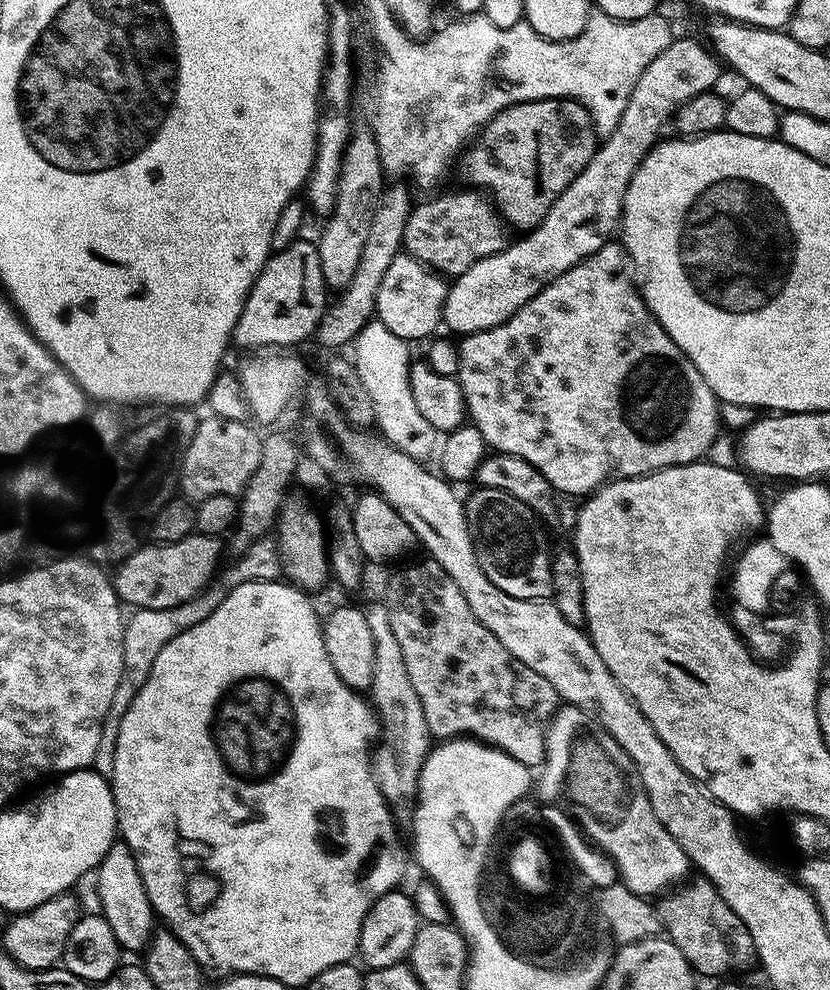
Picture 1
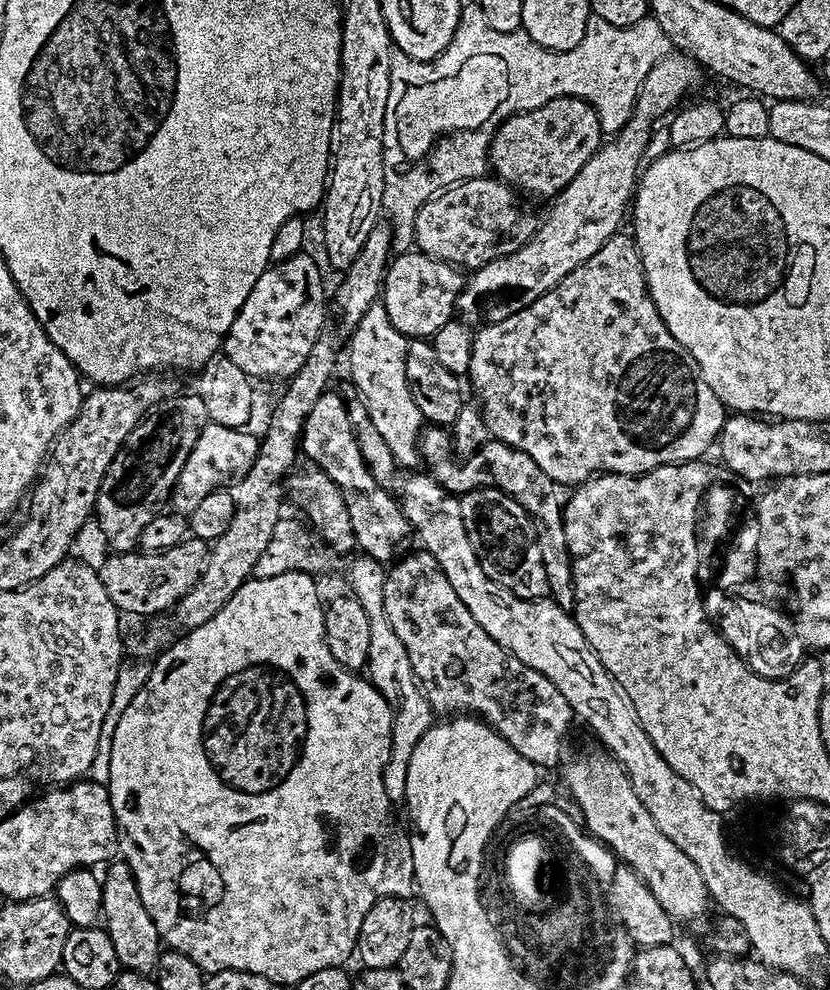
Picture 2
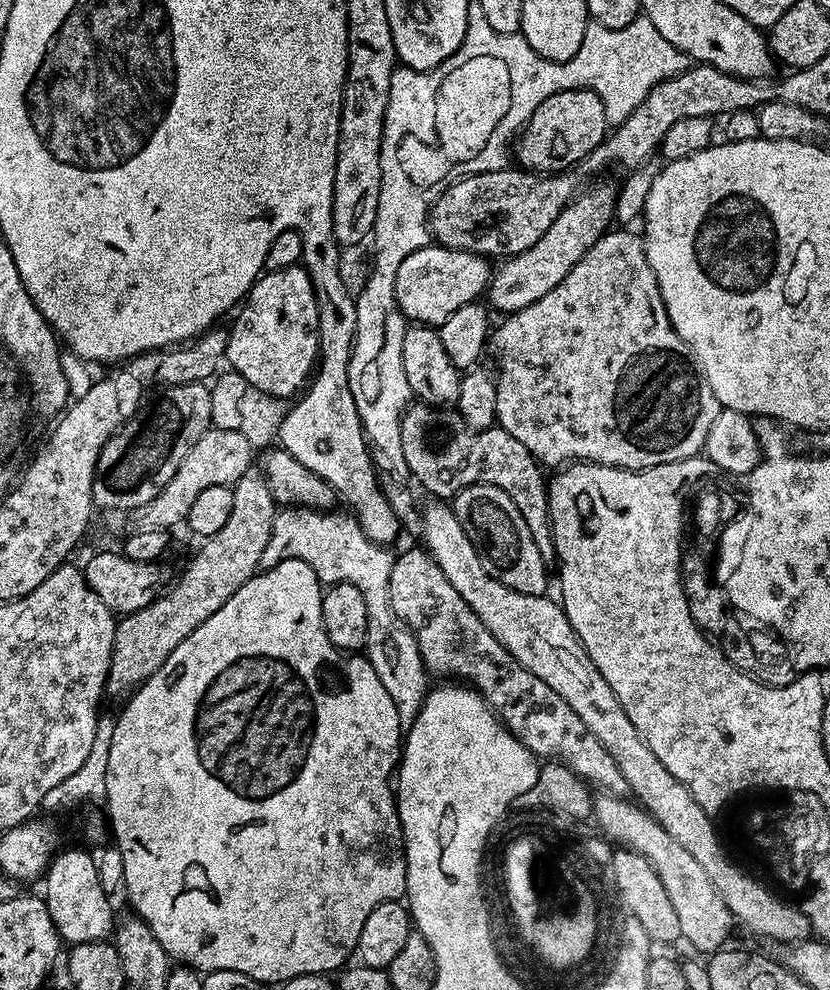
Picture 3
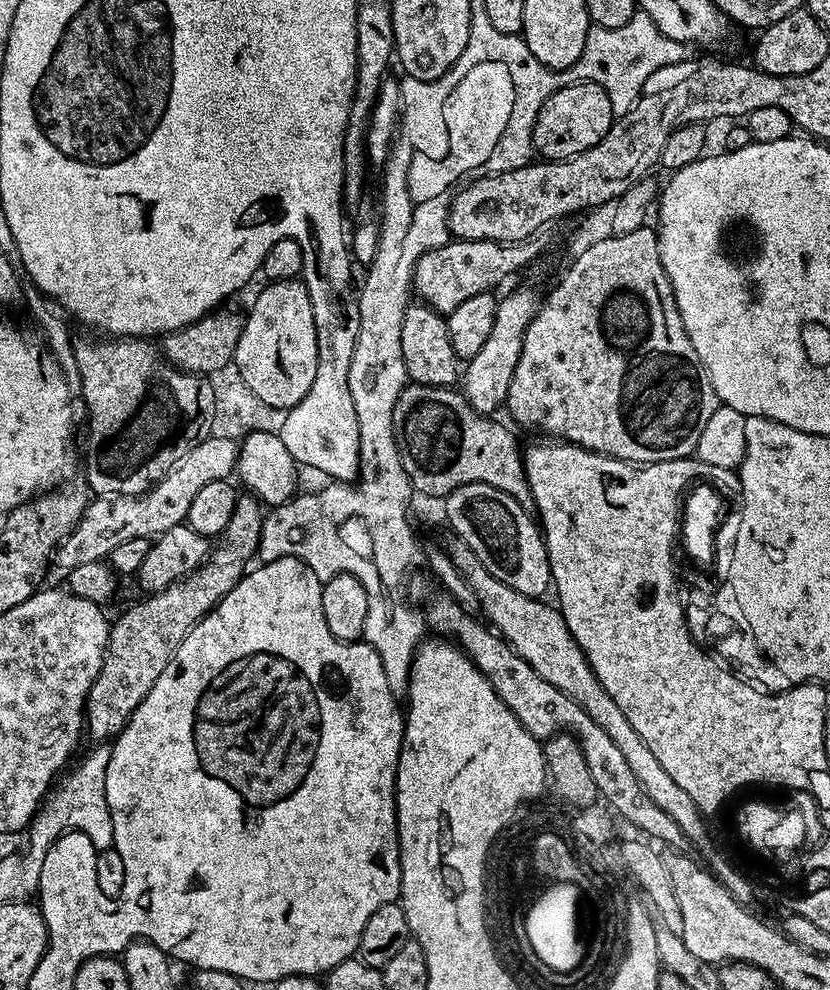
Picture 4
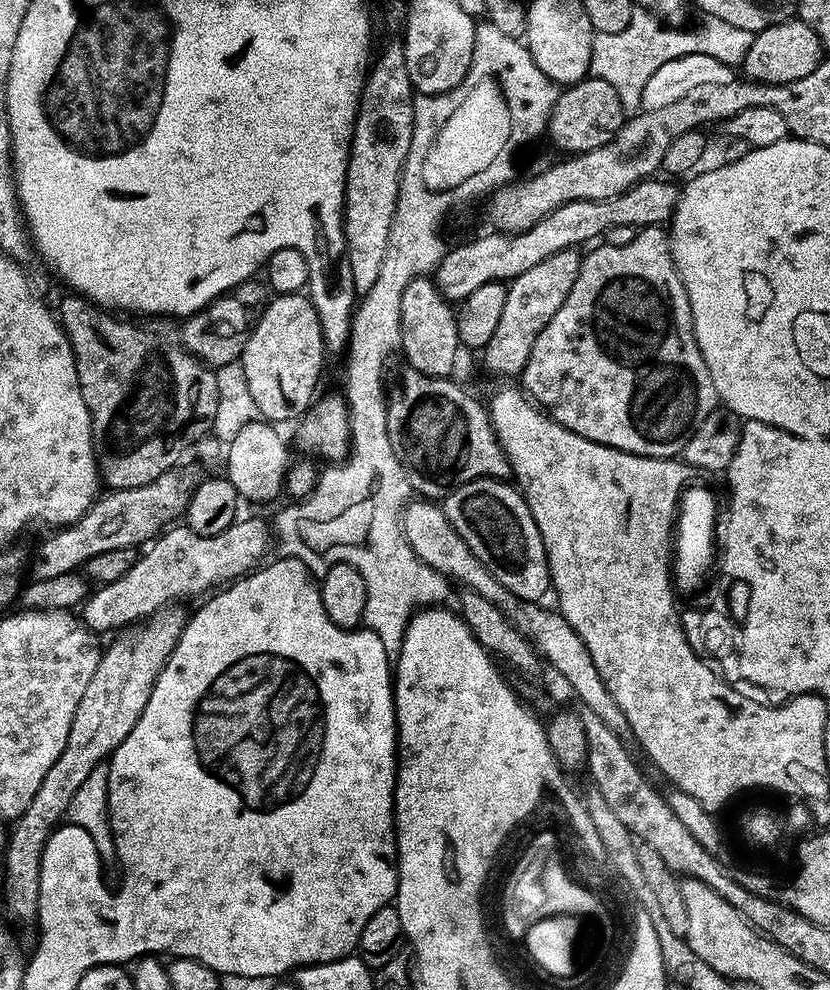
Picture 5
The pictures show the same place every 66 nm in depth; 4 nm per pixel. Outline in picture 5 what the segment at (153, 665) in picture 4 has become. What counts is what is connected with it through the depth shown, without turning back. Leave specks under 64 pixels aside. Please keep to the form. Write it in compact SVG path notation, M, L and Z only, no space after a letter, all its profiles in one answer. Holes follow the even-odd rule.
M183 607L157 608L152 616L123 629L115 637L117 640L101 651L98 670L94 670L94 678L90 678L78 701L78 710L74 710L66 750L62 750L58 762L54 762L46 778L42 778L38 794L30 798L30 806L26 806L24 813L11 825L8 849L4 852L4 908L13 921L37 919L42 850L52 831L67 817L70 802L74 794L78 794L78 786L86 782L90 770L105 763L116 748L126 742L130 730L138 726L138 718L142 718L142 710L146 710L146 702L150 702L157 678L184 637L188 616L180 608Z

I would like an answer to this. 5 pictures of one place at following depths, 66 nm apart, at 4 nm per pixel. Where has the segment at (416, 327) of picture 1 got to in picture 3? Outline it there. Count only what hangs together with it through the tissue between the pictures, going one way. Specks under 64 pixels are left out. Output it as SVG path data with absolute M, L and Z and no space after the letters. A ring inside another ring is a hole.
M430 242L422 250L414 250L414 254L402 262L398 278L394 281L394 294L405 321L438 326L446 322L454 310L479 301L492 281L494 268L488 264L491 263L483 256L445 248L435 242Z

